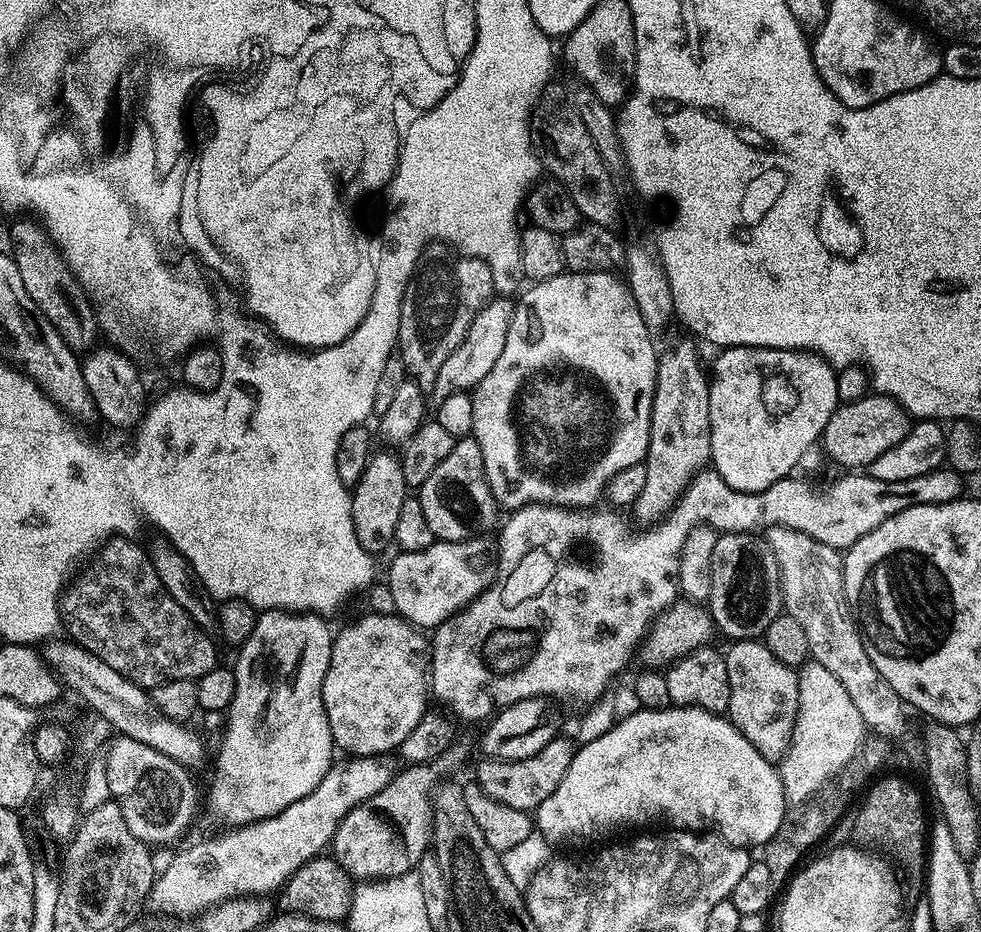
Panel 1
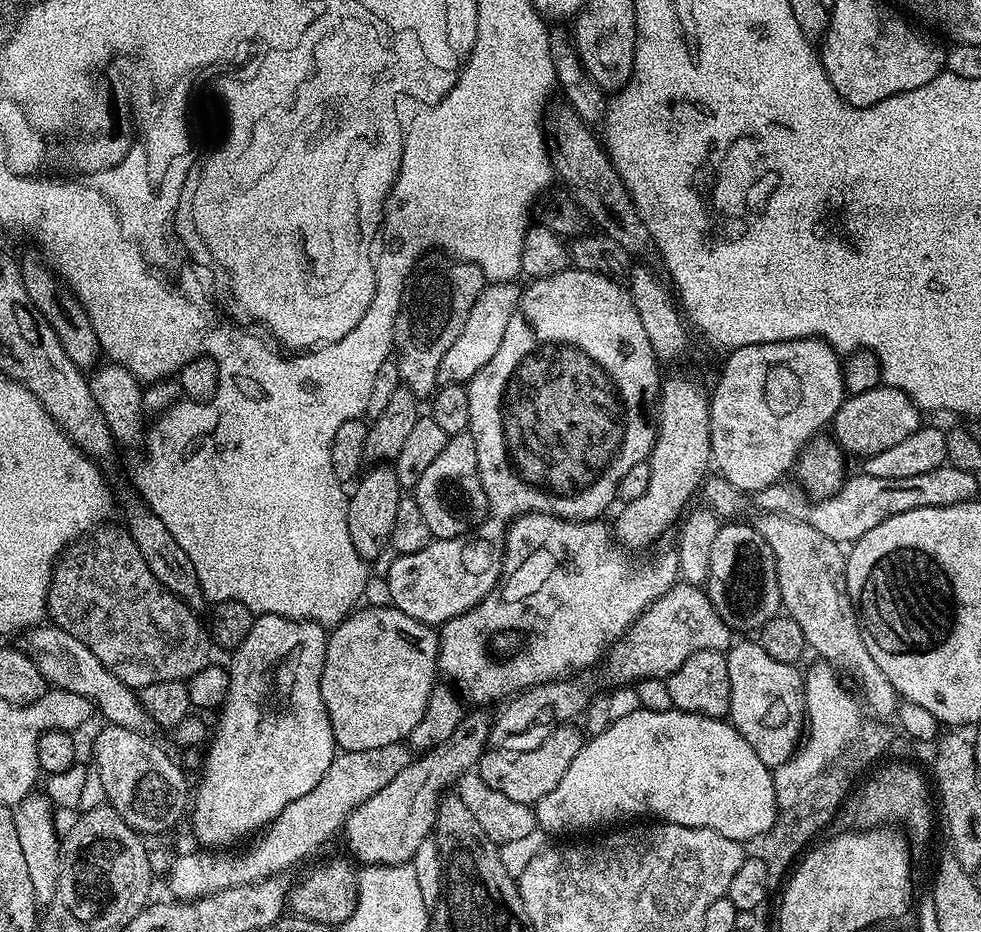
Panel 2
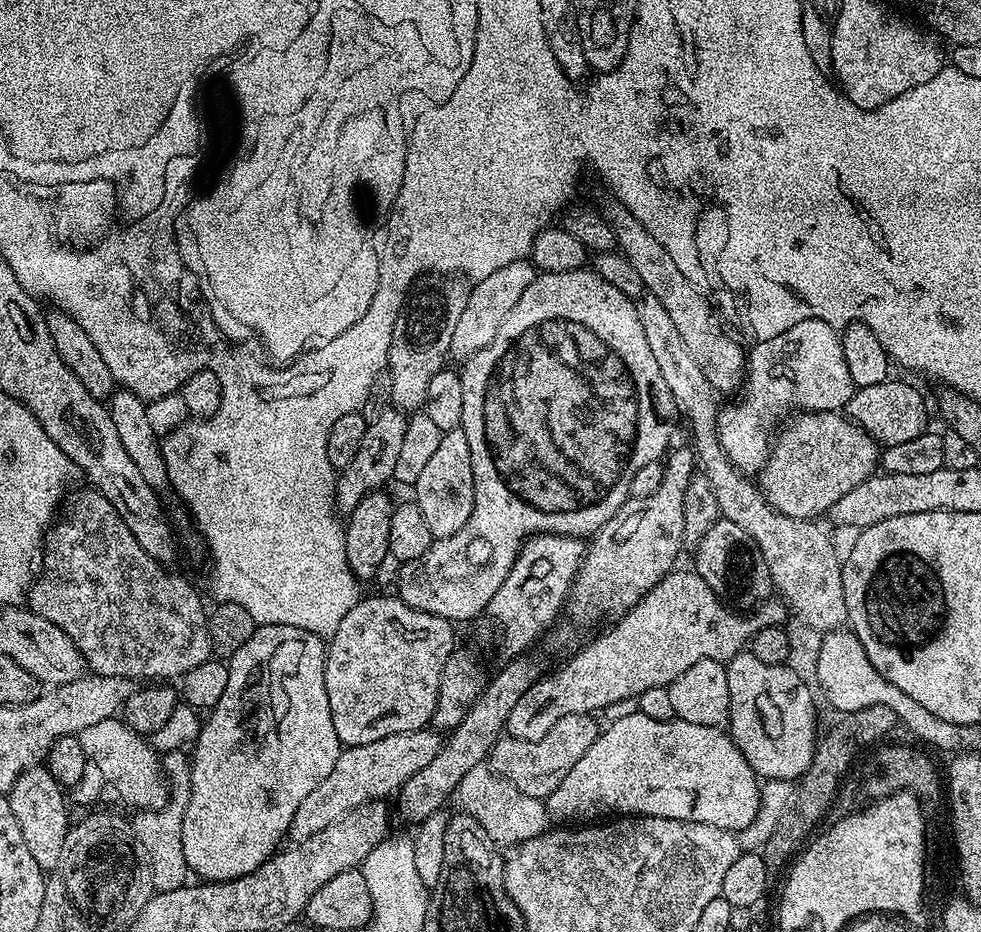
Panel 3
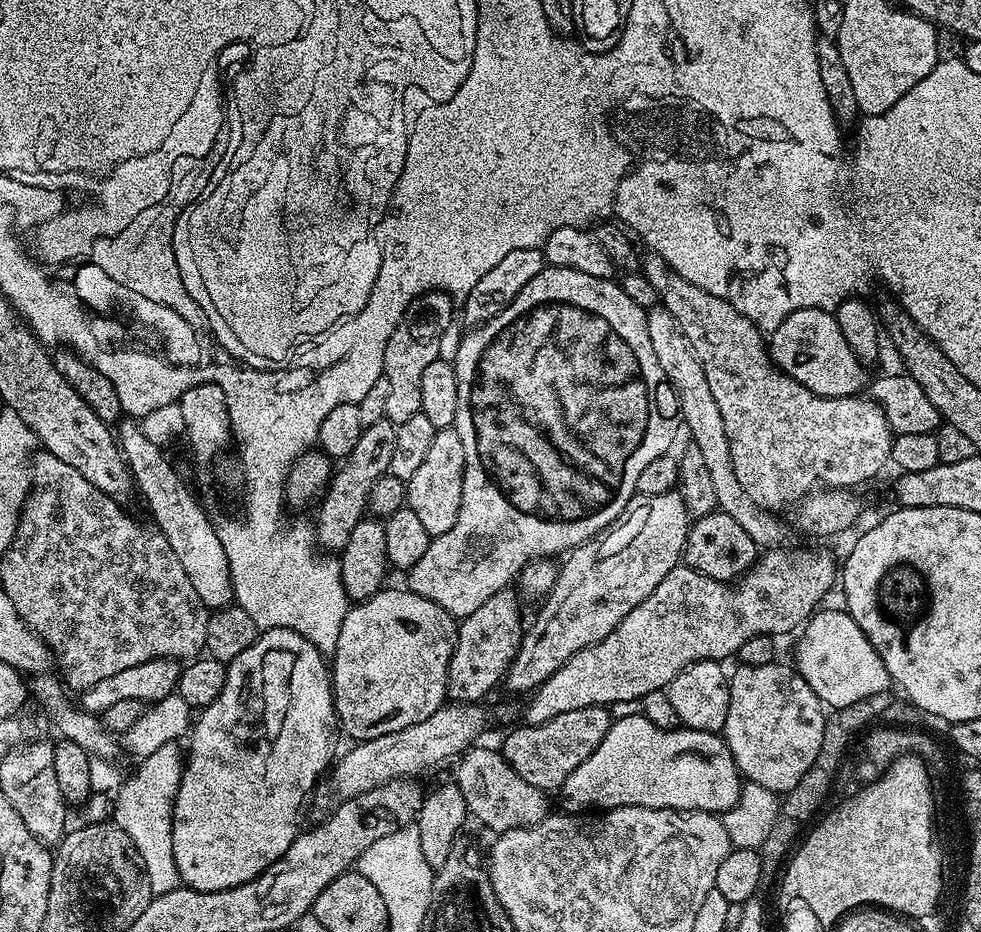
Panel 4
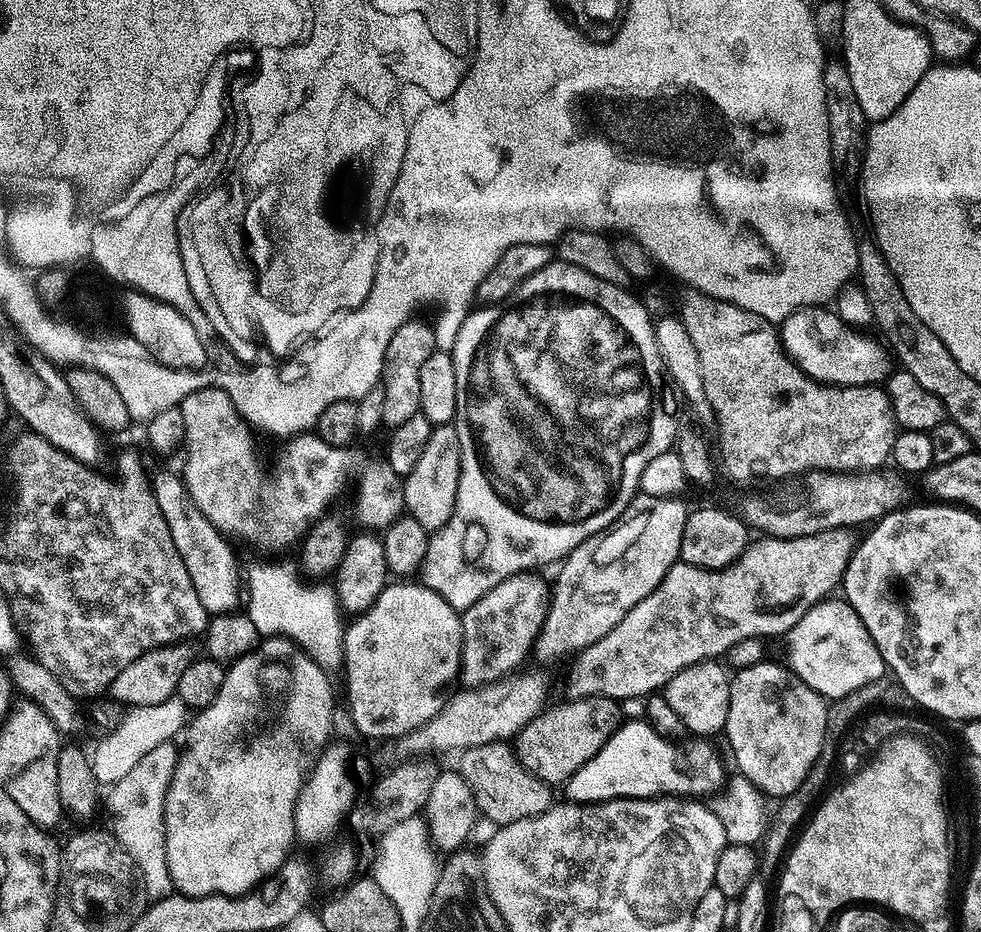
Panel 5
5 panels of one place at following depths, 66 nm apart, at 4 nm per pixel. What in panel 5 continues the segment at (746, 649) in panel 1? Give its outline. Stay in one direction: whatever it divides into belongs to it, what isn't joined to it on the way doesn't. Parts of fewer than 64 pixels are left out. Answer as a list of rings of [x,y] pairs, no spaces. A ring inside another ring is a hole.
[[[761,662],[741,668],[731,677],[730,710],[723,735],[728,736],[739,775],[746,777],[765,797],[794,794],[822,754],[826,738],[828,704],[791,669]]]

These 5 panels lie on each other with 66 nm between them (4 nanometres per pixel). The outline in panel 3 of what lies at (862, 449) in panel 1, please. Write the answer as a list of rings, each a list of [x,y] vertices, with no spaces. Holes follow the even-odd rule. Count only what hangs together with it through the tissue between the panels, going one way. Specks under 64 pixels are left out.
[[[889,378],[877,385],[857,387],[852,393],[846,409],[849,420],[871,434],[872,439],[880,446],[897,446],[929,431],[928,404],[924,396],[912,384],[904,380]]]

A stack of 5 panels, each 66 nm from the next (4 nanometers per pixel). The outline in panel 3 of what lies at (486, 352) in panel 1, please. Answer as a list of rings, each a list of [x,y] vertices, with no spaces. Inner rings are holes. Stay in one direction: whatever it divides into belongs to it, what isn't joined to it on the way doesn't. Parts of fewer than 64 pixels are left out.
[[[531,259],[515,260],[510,262],[502,270],[494,270],[486,278],[475,281],[471,285],[466,310],[462,310],[462,318],[458,318],[458,326],[454,326],[454,334],[450,338],[449,357],[454,361],[463,362],[469,360],[480,348],[485,348],[490,342],[494,342],[494,334],[498,334],[498,326],[506,322],[506,314],[514,310],[518,298],[530,282],[534,282],[537,276],[536,267],[532,265]]]

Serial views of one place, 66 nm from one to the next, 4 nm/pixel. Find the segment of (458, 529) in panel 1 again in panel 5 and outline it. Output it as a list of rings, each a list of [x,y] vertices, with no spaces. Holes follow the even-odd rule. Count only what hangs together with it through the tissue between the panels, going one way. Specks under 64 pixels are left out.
[[[455,423],[435,425],[422,455],[410,474],[403,477],[404,506],[407,515],[419,522],[430,534],[437,532],[454,514],[454,502],[458,498],[460,477],[460,443]]]

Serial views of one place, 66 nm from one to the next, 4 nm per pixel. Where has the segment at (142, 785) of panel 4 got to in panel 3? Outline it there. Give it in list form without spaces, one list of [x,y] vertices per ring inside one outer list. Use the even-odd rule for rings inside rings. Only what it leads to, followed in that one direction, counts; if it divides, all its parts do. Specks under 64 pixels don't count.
[[[191,763],[184,764],[168,764],[163,765],[163,775],[166,777],[167,783],[170,785],[170,795],[168,800],[160,808],[151,810],[140,810],[135,813],[136,817],[131,817],[130,823],[133,832],[136,834],[136,843],[140,845],[147,861],[148,868],[152,872],[152,887],[156,892],[169,892],[170,890],[178,890],[185,887],[186,854],[182,854],[182,818],[184,811],[188,805],[190,798],[190,786],[192,785],[192,766]]]

